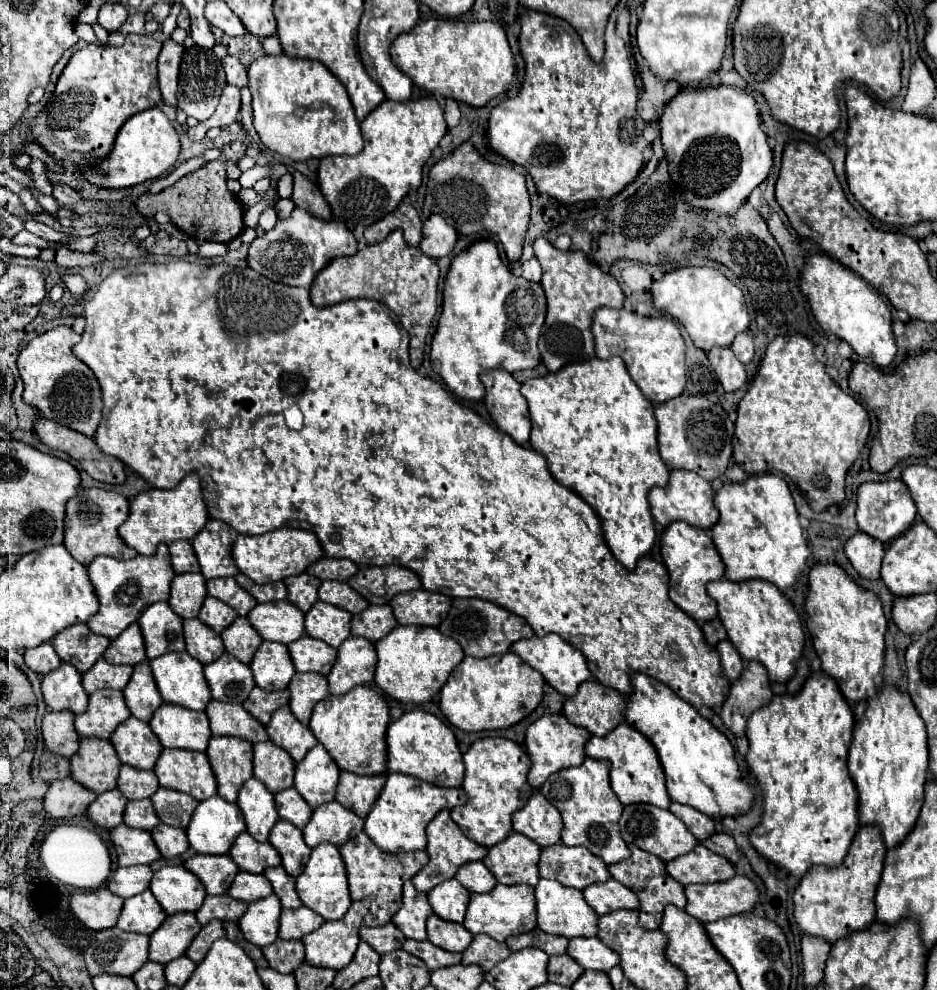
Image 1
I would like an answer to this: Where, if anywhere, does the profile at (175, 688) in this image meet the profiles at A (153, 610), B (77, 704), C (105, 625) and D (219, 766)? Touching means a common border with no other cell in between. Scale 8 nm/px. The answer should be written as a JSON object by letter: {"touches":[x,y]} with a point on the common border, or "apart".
{"A":{"touches":[166,653]},"B":"apart","C":"apart","D":"apart"}

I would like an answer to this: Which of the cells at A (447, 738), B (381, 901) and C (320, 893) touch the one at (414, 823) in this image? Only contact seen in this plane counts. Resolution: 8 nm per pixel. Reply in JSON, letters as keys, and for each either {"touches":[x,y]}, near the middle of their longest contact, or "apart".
{"A":{"touches":[423,780]},"B":{"touches":[388,852]},"C":"apart"}

